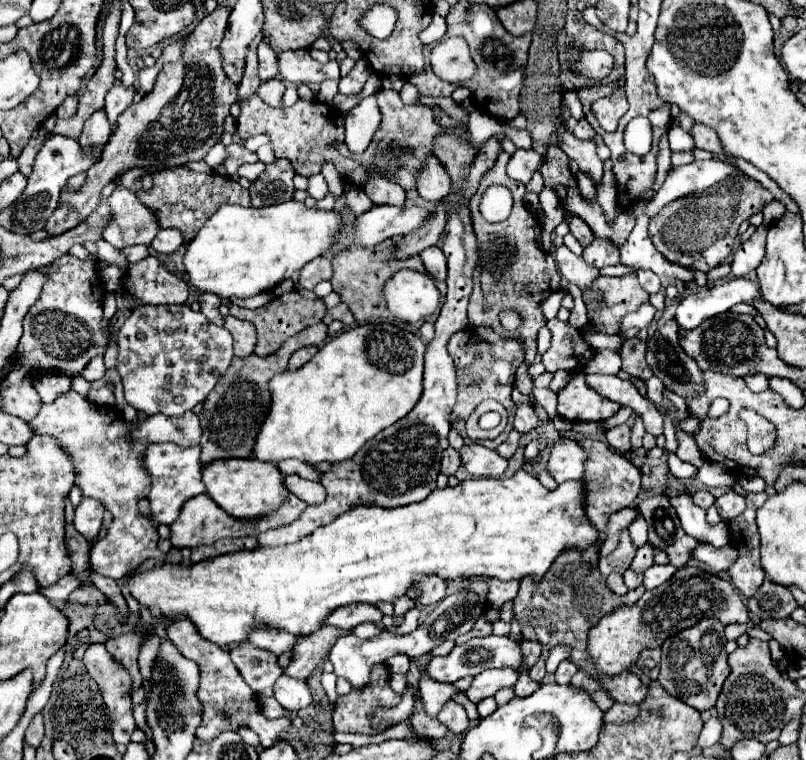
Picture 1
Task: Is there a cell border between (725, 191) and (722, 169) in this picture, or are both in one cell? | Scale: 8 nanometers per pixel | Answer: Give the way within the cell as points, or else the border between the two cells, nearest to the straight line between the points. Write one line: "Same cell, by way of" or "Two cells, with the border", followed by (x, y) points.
Two cells, with the border (651, 219), (666, 204), (678, 200), (678, 198), (684, 198), (688, 194), (707, 190), (710, 186), (724, 181), (727, 177), (739, 171)

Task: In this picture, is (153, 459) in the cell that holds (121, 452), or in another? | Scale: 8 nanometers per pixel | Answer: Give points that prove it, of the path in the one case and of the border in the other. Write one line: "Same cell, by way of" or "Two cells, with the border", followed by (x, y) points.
Two cells, with the border (147, 497), (151, 488), (151, 481), (149, 481), (149, 474), (142, 462), (144, 450), (151, 443), (158, 442), (173, 442), (183, 447), (199, 445)

